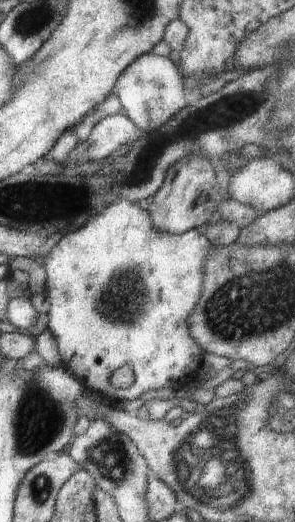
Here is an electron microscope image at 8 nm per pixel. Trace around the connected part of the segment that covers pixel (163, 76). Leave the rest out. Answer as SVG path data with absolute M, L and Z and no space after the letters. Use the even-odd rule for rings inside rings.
M149 52L136 58L115 83L123 114L132 120L142 134L159 130L176 112L186 107L191 97L185 92L186 79L175 57L164 57Z

